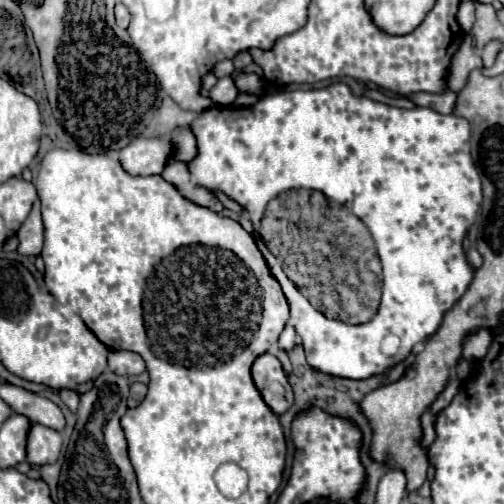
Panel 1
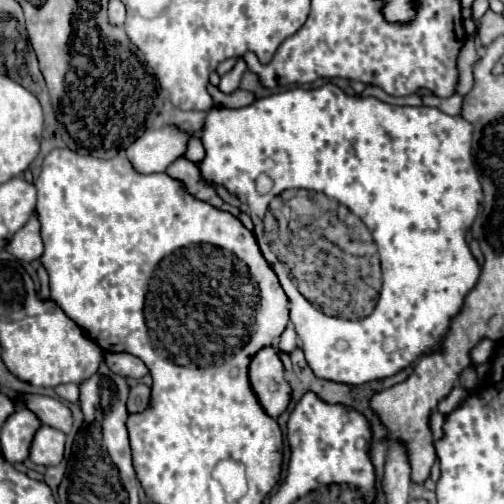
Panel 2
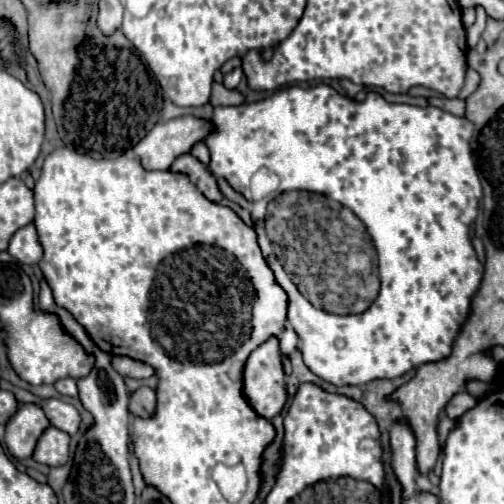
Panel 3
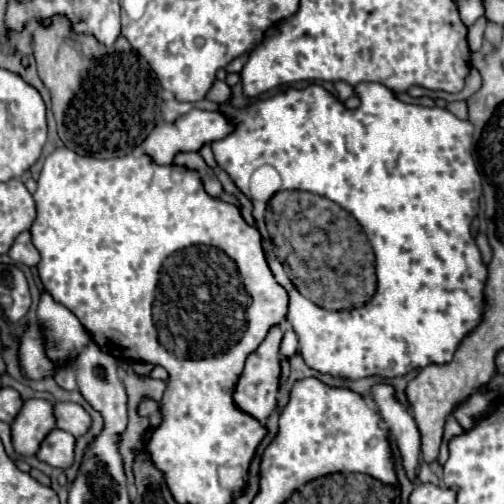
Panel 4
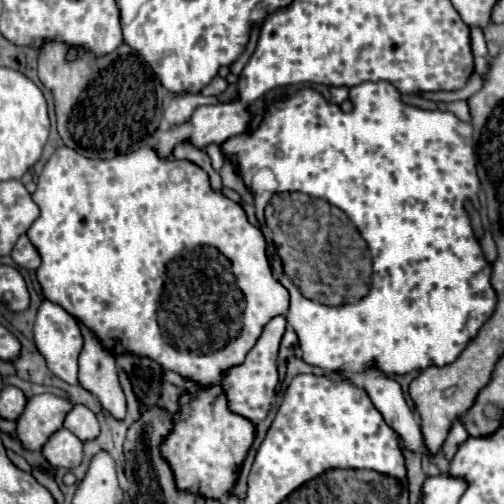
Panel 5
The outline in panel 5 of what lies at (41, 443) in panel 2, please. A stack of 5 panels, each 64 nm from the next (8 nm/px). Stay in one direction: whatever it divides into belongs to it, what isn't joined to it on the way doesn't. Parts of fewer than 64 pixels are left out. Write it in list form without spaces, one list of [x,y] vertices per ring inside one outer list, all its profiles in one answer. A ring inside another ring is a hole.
[[[66,428],[56,430],[48,444],[42,448],[42,456],[54,466],[54,468],[66,468],[72,470],[82,460],[82,442]]]

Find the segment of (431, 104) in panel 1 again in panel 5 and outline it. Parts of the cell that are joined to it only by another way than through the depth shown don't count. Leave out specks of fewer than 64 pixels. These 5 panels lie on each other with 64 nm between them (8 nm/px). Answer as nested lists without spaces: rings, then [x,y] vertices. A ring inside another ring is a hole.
[[[450,102],[450,104],[444,106],[444,110],[456,114],[464,122],[470,122],[470,112],[468,112],[468,104],[466,102]]]

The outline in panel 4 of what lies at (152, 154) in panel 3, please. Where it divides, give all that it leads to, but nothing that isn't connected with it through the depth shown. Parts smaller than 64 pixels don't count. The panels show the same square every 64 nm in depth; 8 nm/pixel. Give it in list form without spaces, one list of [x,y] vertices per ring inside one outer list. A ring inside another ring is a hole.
[[[190,110],[188,114],[180,116],[174,122],[160,122],[150,134],[148,140],[144,140],[142,150],[152,158],[154,164],[168,166],[172,164],[176,152],[196,152],[204,144],[210,144],[214,140],[224,138],[228,132],[232,132],[232,126],[226,122],[226,118],[220,112],[204,112],[204,110]]]

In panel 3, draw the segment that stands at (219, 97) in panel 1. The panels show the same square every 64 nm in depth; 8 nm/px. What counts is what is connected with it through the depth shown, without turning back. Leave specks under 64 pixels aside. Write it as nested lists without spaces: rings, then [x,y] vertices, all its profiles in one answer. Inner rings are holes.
[[[234,68],[232,72],[228,72],[226,76],[224,76],[224,88],[228,88],[228,90],[234,90],[238,84],[240,84],[240,80],[242,80],[242,76],[244,76],[244,72],[242,72],[242,68]]]

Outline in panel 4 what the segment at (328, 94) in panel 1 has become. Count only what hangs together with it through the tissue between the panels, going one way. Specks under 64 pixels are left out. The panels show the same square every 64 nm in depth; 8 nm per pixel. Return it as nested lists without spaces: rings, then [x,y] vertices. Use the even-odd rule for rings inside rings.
[[[364,82],[356,86],[356,94],[360,96],[360,106],[354,110],[348,110],[334,94],[330,94],[326,88],[318,86],[318,84],[310,84],[304,90],[298,88],[286,88],[282,92],[278,92],[276,96],[268,98],[268,100],[258,100],[246,108],[232,108],[228,104],[222,104],[218,108],[220,114],[226,116],[226,120],[234,126],[234,130],[224,136],[222,140],[212,142],[212,152],[216,158],[218,168],[222,168],[224,172],[228,172],[228,176],[232,178],[232,182],[236,186],[248,186],[250,176],[256,168],[260,168],[262,164],[270,164],[272,168],[278,170],[280,178],[282,178],[282,190],[306,190],[312,194],[320,194],[330,198],[332,202],[340,204],[342,208],[346,208],[364,228],[374,254],[376,254],[376,276],[378,276],[378,290],[374,294],[374,298],[356,310],[350,312],[330,312],[324,310],[320,306],[316,306],[312,300],[304,298],[294,284],[288,280],[288,276],[282,272],[280,264],[272,264],[274,276],[278,278],[278,282],[286,288],[288,296],[290,296],[290,306],[288,306],[288,316],[286,320],[292,324],[294,332],[300,338],[300,354],[306,362],[306,366],[322,372],[322,374],[330,374],[334,378],[346,378],[346,380],[362,380],[362,378],[370,378],[370,376],[380,376],[380,378],[396,378],[396,376],[404,376],[410,370],[416,368],[424,368],[428,364],[446,364],[452,360],[454,350],[458,348],[460,340],[470,334],[476,324],[480,322],[480,314],[484,308],[484,282],[486,282],[486,266],[480,258],[480,252],[476,248],[476,242],[470,234],[470,224],[478,212],[478,202],[480,194],[482,194],[482,186],[480,186],[480,174],[476,170],[474,158],[472,158],[472,132],[474,126],[468,120],[460,120],[456,118],[452,112],[444,110],[444,108],[424,108],[424,106],[414,106],[414,104],[404,104],[400,100],[394,98],[394,94],[382,86],[382,84],[372,84],[372,82]]]

